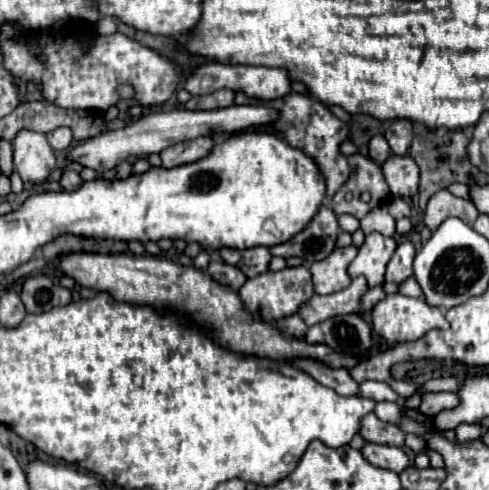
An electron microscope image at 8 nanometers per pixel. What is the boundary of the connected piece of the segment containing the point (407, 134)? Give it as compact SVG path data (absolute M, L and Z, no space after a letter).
M409 119L393 121L385 131L385 139L389 141L391 151L395 155L407 155L407 149L411 147L411 139L413 139L413 121Z

